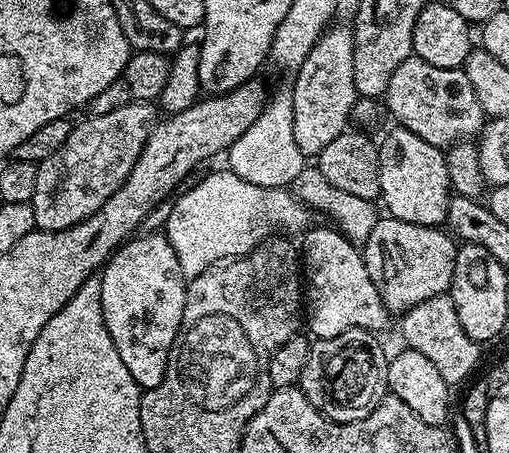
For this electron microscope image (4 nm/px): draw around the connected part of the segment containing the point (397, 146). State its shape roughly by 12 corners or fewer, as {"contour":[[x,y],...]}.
{"contour":[[396,125],[380,149],[389,216],[440,227],[445,152]]}

